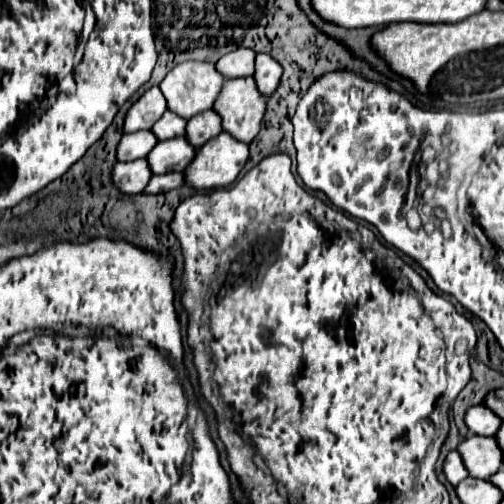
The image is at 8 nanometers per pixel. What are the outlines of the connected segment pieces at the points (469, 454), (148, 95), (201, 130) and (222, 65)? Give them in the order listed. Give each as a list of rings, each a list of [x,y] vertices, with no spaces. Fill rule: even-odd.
[[[468,432],[456,450],[472,478],[486,480],[486,476],[492,476],[502,466],[502,450],[494,438],[474,436]]]
[[[158,86],[146,90],[138,102],[130,106],[130,110],[124,116],[124,132],[138,132],[138,130],[150,130],[152,124],[166,112],[166,100]]]
[[[212,110],[200,112],[198,116],[190,118],[186,124],[186,140],[190,144],[194,144],[194,148],[200,148],[202,144],[206,144],[206,140],[218,136],[222,132],[218,114]]]
[[[238,48],[226,56],[222,56],[216,62],[216,70],[232,80],[232,78],[242,78],[242,76],[252,76],[254,74],[254,58],[256,54],[248,48]]]

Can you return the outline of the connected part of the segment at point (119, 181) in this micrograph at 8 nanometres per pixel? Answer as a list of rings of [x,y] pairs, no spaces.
[[[144,158],[134,162],[118,162],[112,168],[112,184],[124,194],[140,194],[142,186],[148,184],[150,176],[152,172]]]

